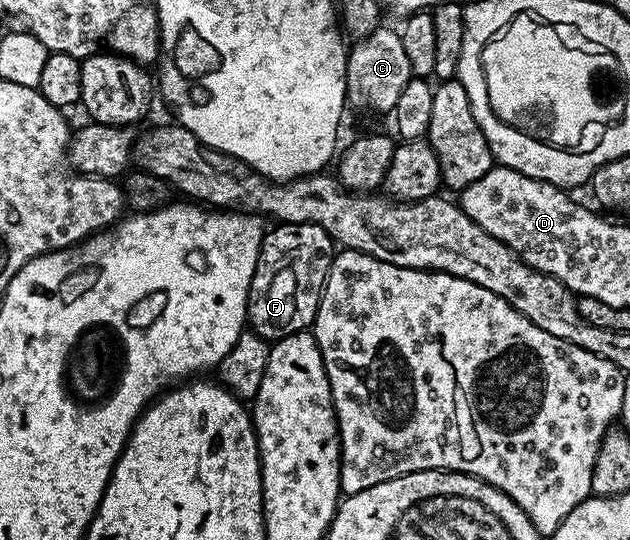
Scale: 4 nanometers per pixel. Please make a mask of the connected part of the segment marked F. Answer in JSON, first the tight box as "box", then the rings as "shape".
{"box":[247,223,335,341],"shape":[[[277,223],[261,240],[259,261],[249,286],[247,323],[256,335],[276,341],[296,331],[312,328],[313,318],[325,287],[335,244],[319,225]]]}

